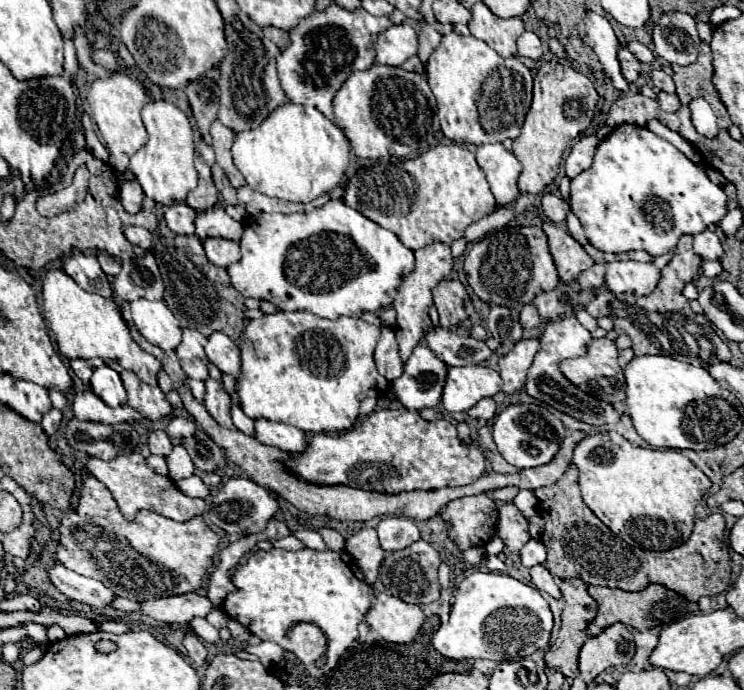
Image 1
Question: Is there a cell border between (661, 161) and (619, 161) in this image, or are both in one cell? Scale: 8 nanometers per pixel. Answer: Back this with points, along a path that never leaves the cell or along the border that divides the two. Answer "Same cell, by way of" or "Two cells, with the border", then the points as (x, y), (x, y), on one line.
Same cell, by way of (640, 161)

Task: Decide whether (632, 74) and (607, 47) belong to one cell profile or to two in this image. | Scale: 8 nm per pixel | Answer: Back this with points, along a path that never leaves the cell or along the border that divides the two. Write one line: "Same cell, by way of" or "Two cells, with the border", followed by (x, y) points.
Two cells, with the border (622, 45), (618, 51), (618, 59), (620, 62), (621, 74), (623, 75), (623, 78), (625, 78), (629, 85)

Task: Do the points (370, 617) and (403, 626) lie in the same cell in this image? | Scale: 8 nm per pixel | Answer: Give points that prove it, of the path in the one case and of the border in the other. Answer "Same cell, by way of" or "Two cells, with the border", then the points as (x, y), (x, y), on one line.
Same cell, by way of (387, 620)

